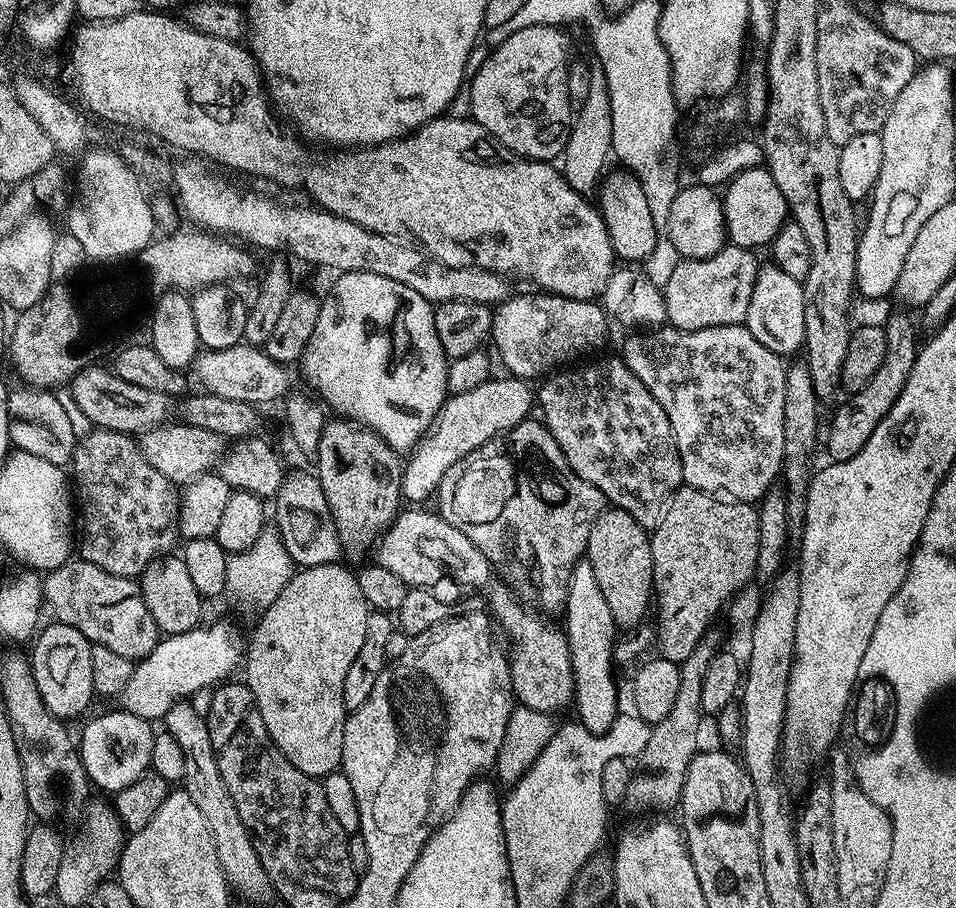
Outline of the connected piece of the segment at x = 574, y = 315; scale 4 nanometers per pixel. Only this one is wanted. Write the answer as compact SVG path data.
M551 294L541 295L524 298L516 296L495 305L490 340L496 343L495 355L498 360L500 355L501 362L508 367L505 369L511 375L521 378L543 377L564 366L559 364L583 352L592 352L608 340L610 320L599 303Z

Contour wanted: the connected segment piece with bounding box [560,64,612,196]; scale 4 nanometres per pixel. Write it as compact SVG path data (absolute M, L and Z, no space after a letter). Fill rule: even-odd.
M593 65L591 74L590 93L569 127L569 136L560 155L561 173L568 185L578 194L588 196L596 186L606 158L611 155L611 106L608 96L607 82L601 67Z

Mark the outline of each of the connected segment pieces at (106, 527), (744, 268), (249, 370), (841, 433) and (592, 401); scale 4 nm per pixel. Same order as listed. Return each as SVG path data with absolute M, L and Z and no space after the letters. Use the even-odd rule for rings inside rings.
M93 427L89 436L81 435L79 437L76 449L72 451L72 463L70 465L70 480L74 485L74 500L78 505L78 556L79 559L90 562L94 566L98 566L102 570L106 570L106 574L114 574L115 576L126 576L129 578L139 578L143 576L150 565L156 563L157 560L169 555L173 551L172 548L176 544L176 538L181 535L181 501L182 496L178 491L177 485L167 480L144 456L143 447L139 443L136 444L131 435L127 432L111 432L109 428Z
M724 246L714 255L701 260L681 259L674 274L670 274L670 282L666 282L666 286L662 289L667 323L673 324L671 326L673 329L682 332L693 332L710 326L744 324L758 273L758 263L756 264L756 260L752 256L755 255L747 248Z
M256 346L201 351L194 361L195 368L197 376L211 395L234 398L234 402L265 406L278 399L288 388L287 371Z
M896 312L889 318L884 328L886 334L886 358L882 366L878 366L878 374L866 382L866 386L858 392L853 392L847 398L848 401L832 416L832 425L828 428L828 452L833 461L849 460L862 450L869 437L874 432L874 426L888 413L890 406L898 394L902 392L902 386L906 384L906 378L916 361L918 343L916 344L916 330L908 326L908 316L904 312Z
M623 359L600 360L573 372L563 372L549 375L538 388L538 408L544 411L544 427L554 442L558 442L575 476L594 485L609 505L626 510L644 528L655 529L664 513L664 505L684 479L666 410L658 406L650 390L646 390L642 381L624 365Z

